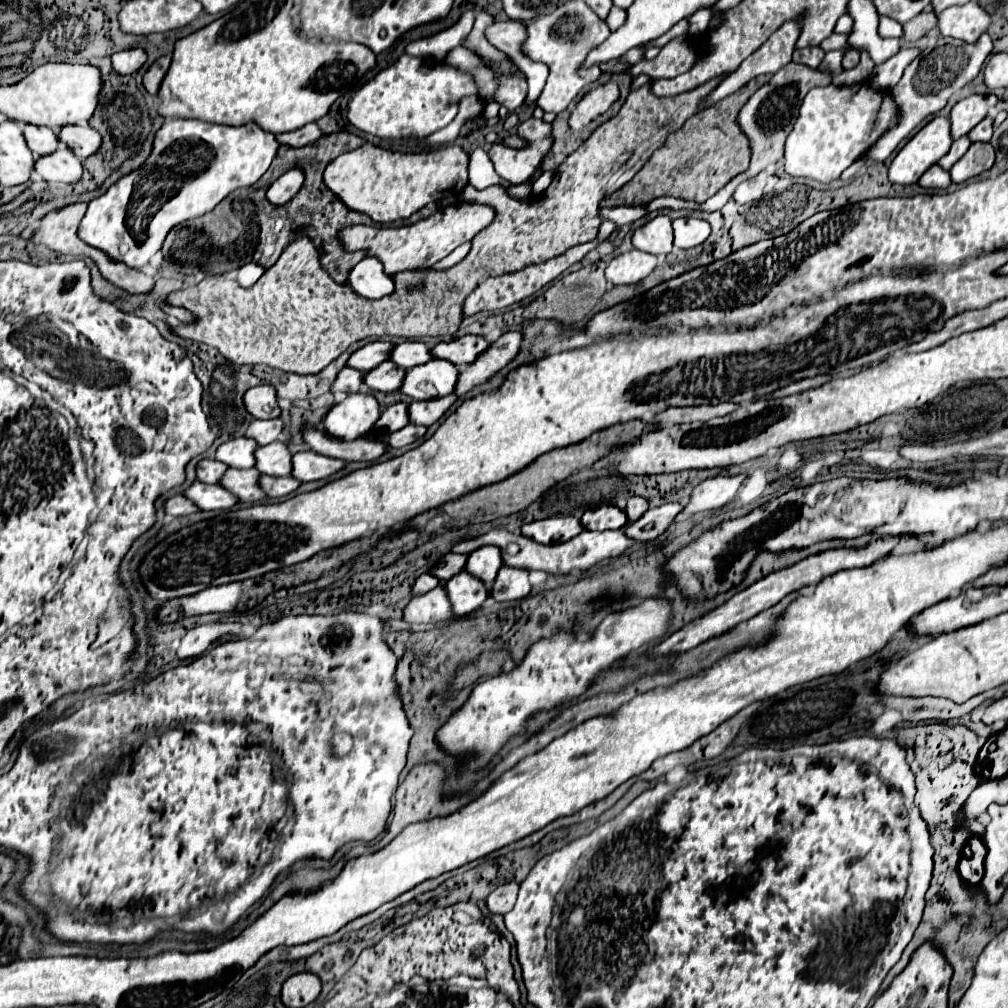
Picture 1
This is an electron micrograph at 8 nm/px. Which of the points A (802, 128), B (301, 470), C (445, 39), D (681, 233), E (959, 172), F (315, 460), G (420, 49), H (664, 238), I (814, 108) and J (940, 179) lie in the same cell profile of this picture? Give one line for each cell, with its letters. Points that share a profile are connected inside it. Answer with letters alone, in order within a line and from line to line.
A I
B F
C G
D
E
H
J

